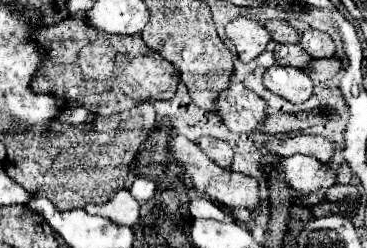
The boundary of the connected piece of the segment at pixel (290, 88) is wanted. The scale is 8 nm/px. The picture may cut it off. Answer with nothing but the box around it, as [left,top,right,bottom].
[264,66,314,104]

